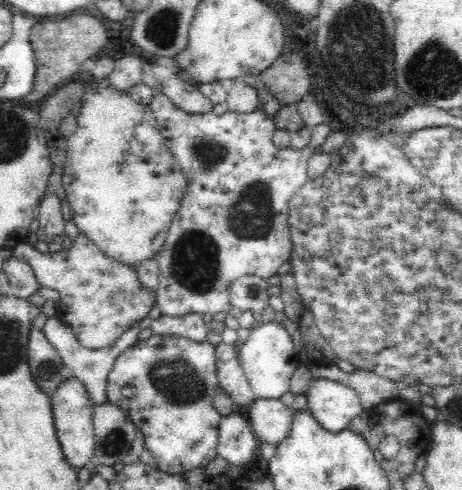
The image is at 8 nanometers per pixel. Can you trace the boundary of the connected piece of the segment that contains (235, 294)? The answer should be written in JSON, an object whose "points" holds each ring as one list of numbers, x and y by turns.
{"points":[[243,275,229,285,229,301,241,311,261,313,269,307,269,300,276,290,267,284,267,279,257,275]]}

